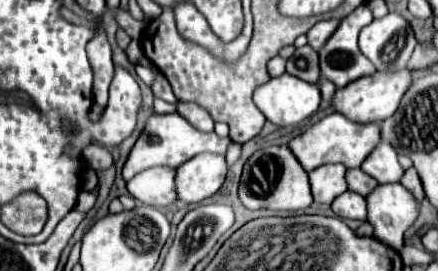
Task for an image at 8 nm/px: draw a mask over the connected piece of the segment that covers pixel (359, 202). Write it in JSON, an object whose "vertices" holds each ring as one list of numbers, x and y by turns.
{"vertices":[[343,192,341,196,337,196,331,204,335,216,341,218,353,218,353,220,367,220,367,202,363,196,359,196,357,192]]}

